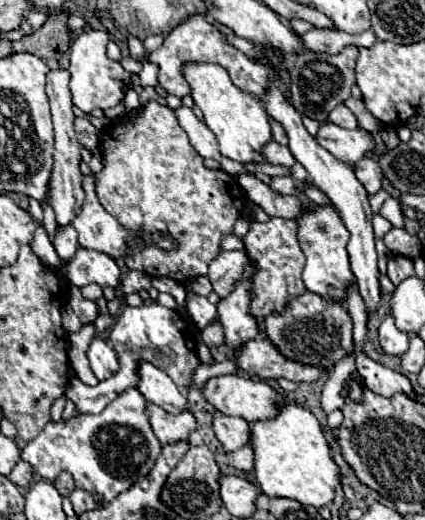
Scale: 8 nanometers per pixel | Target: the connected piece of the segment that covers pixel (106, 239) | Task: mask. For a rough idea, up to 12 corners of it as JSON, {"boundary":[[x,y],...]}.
{"boundary":[[93,176],[71,222],[79,244],[111,258],[139,250],[131,234],[99,204]]}

